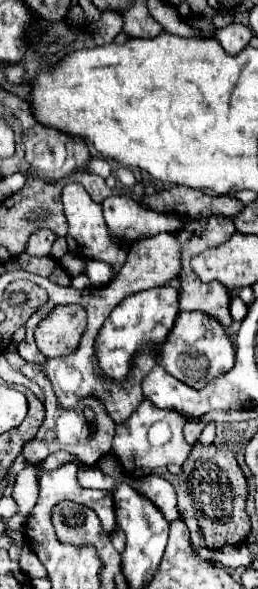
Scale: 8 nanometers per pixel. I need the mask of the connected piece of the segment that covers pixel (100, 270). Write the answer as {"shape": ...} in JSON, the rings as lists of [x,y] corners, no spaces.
{"shape":[[[87,260],[85,274],[89,276],[91,286],[95,286],[95,288],[103,288],[115,278],[113,266],[109,266],[107,262],[101,262],[101,260]]]}

